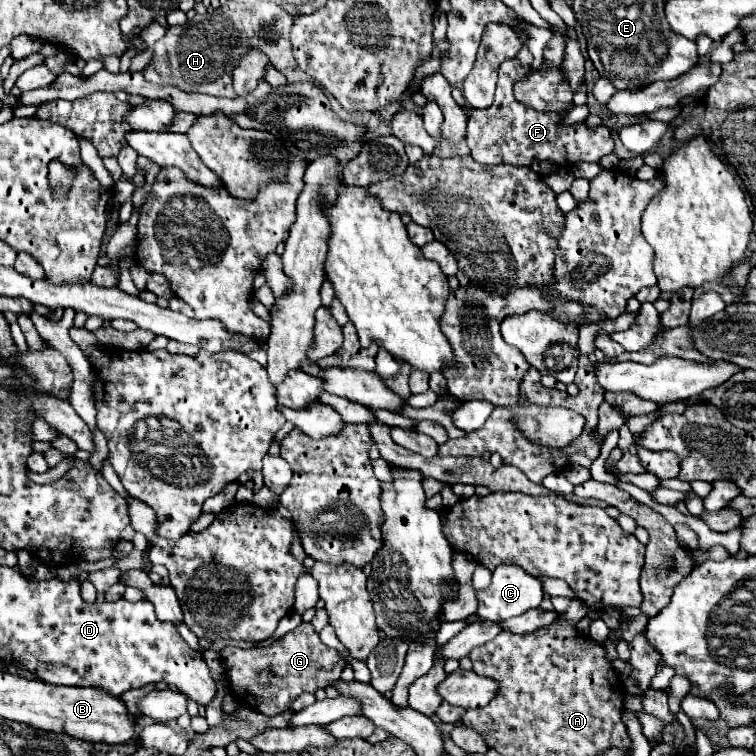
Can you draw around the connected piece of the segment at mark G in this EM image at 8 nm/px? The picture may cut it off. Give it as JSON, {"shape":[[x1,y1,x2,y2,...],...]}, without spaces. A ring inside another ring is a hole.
{"shape":[[302,622,296,630,288,632,284,638,280,638,264,648,254,648,254,650,222,648,220,662,224,664,232,694,238,696,242,704,252,706,266,716,276,716,276,714,288,710,292,700,296,696,300,696,302,692,315,693,318,688,334,684,346,666,346,662,340,658,340,654,334,648,328,648,318,638,312,624,308,624,308,622],[260,670,272,670,276,674,276,678,268,690,260,688,256,684]]}

